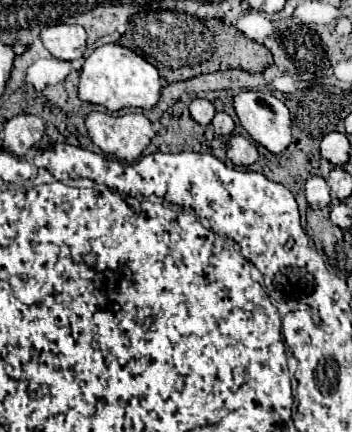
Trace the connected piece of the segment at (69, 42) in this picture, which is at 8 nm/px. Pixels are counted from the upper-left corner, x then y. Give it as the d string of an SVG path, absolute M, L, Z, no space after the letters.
M54 25L40 35L44 47L58 59L74 61L86 53L86 31L80 25Z

